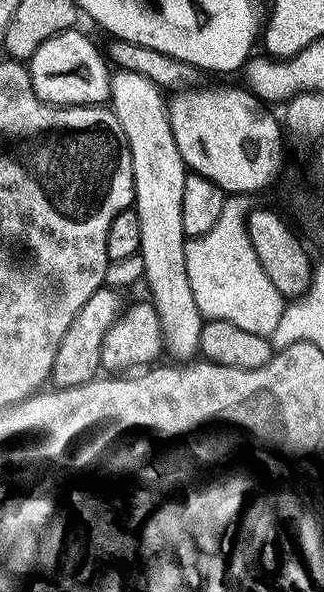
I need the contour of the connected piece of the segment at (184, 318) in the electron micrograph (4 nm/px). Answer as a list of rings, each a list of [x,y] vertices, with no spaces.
[[[122,69],[111,76],[109,104],[114,110],[116,119],[120,119],[120,127],[124,127],[124,135],[128,139],[132,151],[132,173],[134,175],[134,204],[132,207],[140,219],[138,251],[146,268],[144,284],[146,283],[150,288],[149,300],[160,315],[165,352],[174,356],[171,358],[185,363],[199,356],[198,344],[204,318],[201,311],[197,309],[196,300],[193,299],[188,272],[185,270],[184,249],[187,236],[184,231],[184,179],[188,170],[180,155],[180,147],[176,147],[176,139],[170,126],[168,101],[163,90],[152,84],[147,77],[128,69]]]

